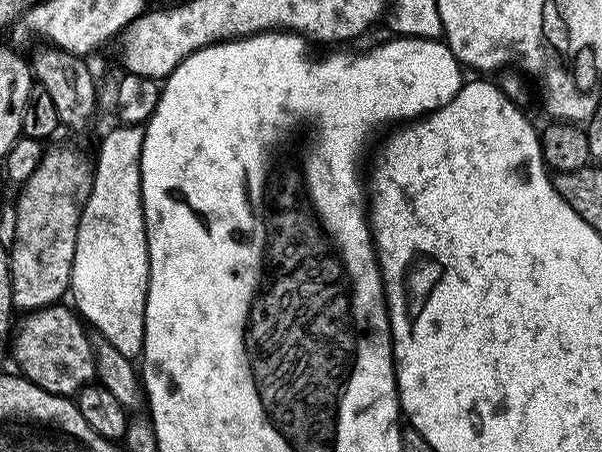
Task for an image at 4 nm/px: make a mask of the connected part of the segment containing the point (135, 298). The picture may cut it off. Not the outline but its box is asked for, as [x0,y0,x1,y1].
[70,124,149,359]

